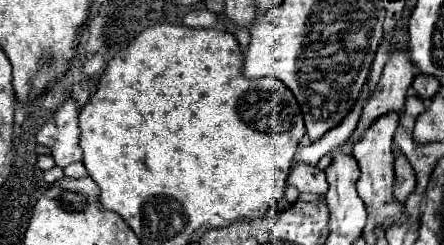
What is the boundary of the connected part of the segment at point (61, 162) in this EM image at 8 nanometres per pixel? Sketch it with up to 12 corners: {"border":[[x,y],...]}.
{"border":[[73,98],[37,134],[55,166],[83,158]]}

